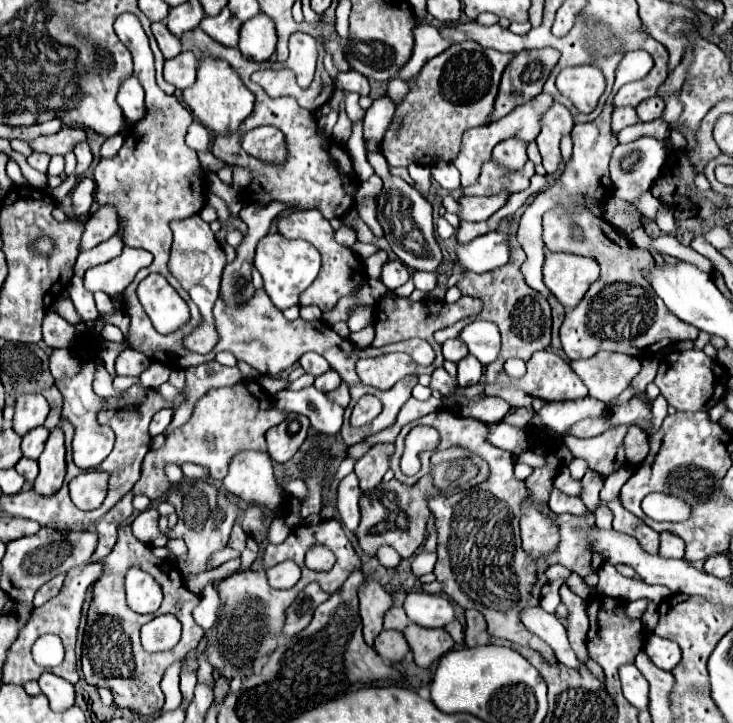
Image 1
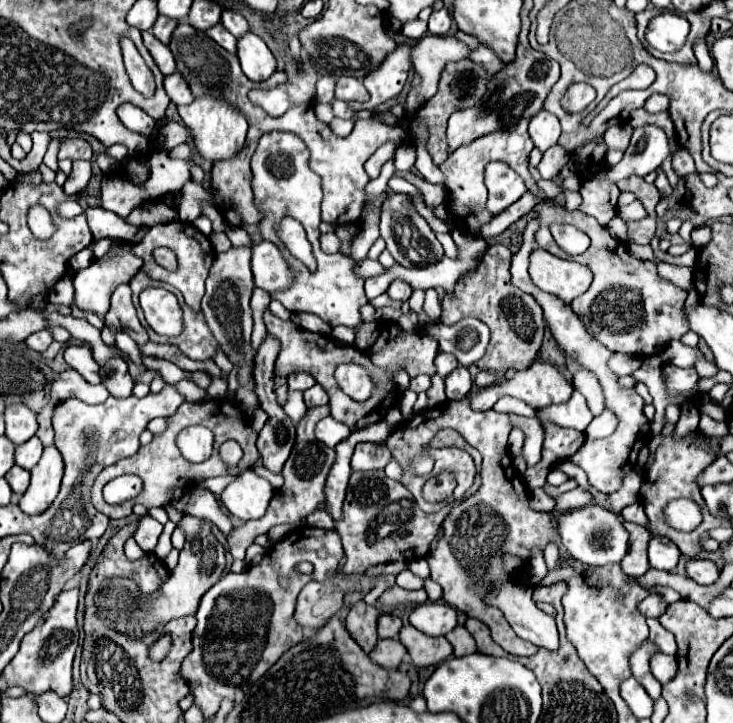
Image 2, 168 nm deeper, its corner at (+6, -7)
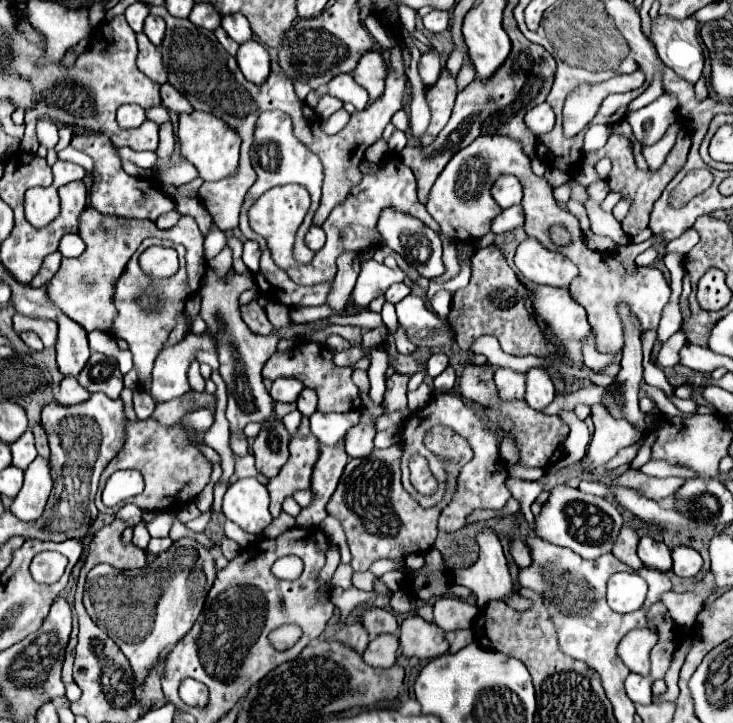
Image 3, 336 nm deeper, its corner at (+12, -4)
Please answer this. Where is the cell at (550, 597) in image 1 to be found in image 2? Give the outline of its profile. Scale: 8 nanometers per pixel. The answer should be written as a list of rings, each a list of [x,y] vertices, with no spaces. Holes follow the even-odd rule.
[[[550,543],[547,545],[544,550],[544,560],[549,571],[555,570],[559,567],[559,565],[556,564],[560,564],[560,556],[558,548],[555,544]]]

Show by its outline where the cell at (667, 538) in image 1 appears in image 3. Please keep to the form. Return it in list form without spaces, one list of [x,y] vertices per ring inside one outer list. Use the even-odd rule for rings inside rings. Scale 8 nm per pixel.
[[[644,536],[638,544],[638,556],[644,562],[644,566],[660,570],[660,572],[668,572],[672,568],[672,556],[670,550],[664,542],[656,542],[650,536]]]

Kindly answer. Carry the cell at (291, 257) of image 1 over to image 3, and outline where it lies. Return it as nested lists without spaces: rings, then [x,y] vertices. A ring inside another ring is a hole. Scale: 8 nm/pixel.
[[[252,240],[244,242],[242,260],[244,260],[244,264],[248,266],[250,272],[258,270],[258,262],[260,262],[260,246],[258,246],[258,242],[252,242]]]

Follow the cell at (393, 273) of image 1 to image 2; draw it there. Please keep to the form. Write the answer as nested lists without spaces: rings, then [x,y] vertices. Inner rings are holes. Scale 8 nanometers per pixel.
[[[394,281],[388,287],[388,295],[390,295],[390,299],[396,299],[396,301],[408,301],[412,295],[412,287],[404,281]]]

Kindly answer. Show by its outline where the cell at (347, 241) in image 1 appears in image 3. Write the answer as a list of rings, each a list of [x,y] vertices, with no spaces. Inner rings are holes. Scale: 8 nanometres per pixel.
[[[312,226],[312,228],[308,230],[308,234],[306,234],[306,244],[308,244],[308,248],[314,250],[314,252],[318,252],[318,250],[324,246],[324,242],[326,242],[324,230],[322,230],[320,226]]]

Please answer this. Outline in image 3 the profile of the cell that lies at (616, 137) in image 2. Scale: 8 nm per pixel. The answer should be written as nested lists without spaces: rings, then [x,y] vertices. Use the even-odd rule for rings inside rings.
[[[685,129],[680,130],[678,134],[678,140],[672,148],[672,152],[668,154],[668,158],[664,160],[664,164],[660,166],[658,172],[652,172],[652,170],[638,170],[636,164],[634,164],[634,156],[632,156],[632,142],[630,138],[622,136],[622,134],[612,134],[606,142],[604,148],[596,150],[596,152],[586,152],[584,154],[584,162],[588,164],[596,164],[602,156],[608,156],[612,160],[612,170],[608,174],[608,184],[614,192],[620,192],[624,198],[630,198],[632,200],[632,208],[630,208],[630,214],[622,220],[622,230],[626,234],[638,234],[640,230],[644,230],[648,226],[648,216],[652,212],[652,204],[658,200],[658,196],[662,194],[662,190],[666,188],[666,184],[676,176],[676,172],[684,166],[686,162],[686,156],[690,151],[691,140],[690,135]]]

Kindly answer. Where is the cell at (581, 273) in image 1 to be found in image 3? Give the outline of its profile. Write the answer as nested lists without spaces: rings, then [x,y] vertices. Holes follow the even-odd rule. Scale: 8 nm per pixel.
[[[526,238],[518,246],[514,264],[528,282],[554,288],[568,288],[578,276],[576,264],[572,264],[560,252],[546,250],[536,238]]]

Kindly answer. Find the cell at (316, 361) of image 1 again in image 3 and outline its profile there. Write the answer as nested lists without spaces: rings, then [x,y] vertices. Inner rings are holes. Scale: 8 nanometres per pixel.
[[[278,378],[272,382],[272,388],[270,388],[270,396],[276,400],[276,402],[296,402],[298,394],[302,392],[302,382],[296,380],[296,378]]]

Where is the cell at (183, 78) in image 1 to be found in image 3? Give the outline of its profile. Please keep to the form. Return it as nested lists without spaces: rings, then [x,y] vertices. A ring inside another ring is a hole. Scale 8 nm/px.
[[[162,84],[160,86],[160,96],[162,96],[162,104],[168,108],[168,110],[174,110],[174,112],[192,112],[192,106],[190,102],[172,86],[172,84]]]

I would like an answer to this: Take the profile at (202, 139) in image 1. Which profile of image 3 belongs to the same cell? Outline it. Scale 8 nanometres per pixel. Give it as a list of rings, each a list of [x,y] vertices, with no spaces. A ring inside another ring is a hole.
[[[156,106],[156,108],[150,108],[150,110],[146,110],[146,118],[148,118],[148,120],[152,120],[152,122],[156,122],[158,126],[162,126],[162,124],[170,122],[168,110],[166,110],[164,106]]]

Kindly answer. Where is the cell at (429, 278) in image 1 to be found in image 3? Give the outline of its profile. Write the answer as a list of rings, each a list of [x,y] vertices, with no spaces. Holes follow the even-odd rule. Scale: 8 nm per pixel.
[[[410,294],[404,300],[400,300],[396,304],[396,312],[398,322],[404,326],[410,342],[418,348],[444,348],[450,346],[456,338],[450,324],[436,316],[432,310],[428,310],[426,302],[416,294]]]

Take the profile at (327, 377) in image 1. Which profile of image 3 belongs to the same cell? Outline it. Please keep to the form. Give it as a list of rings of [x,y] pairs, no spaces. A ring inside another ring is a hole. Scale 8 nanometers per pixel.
[[[304,388],[298,396],[298,410],[302,412],[302,416],[312,416],[316,412],[316,404],[318,404],[318,398],[316,398],[316,392],[312,388]]]

